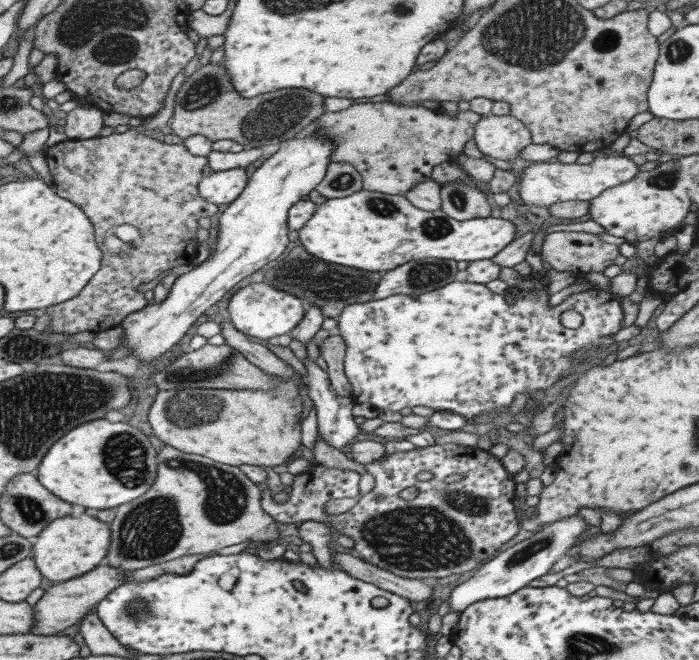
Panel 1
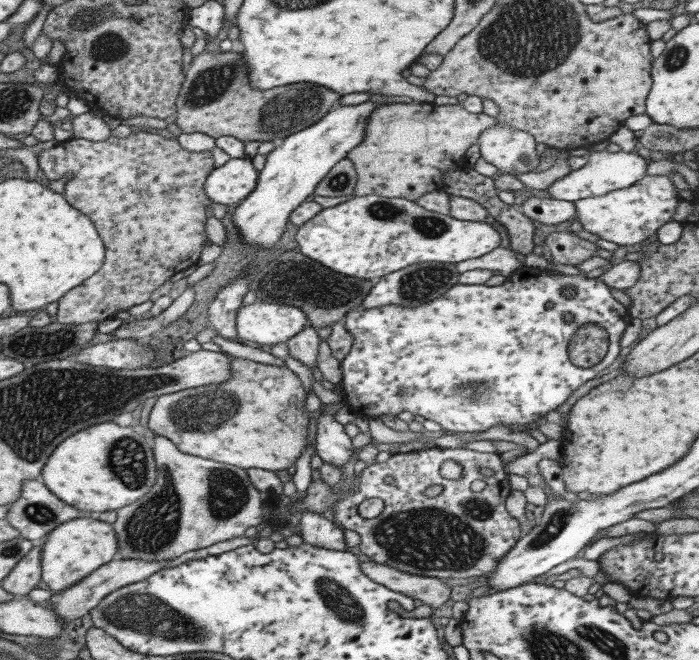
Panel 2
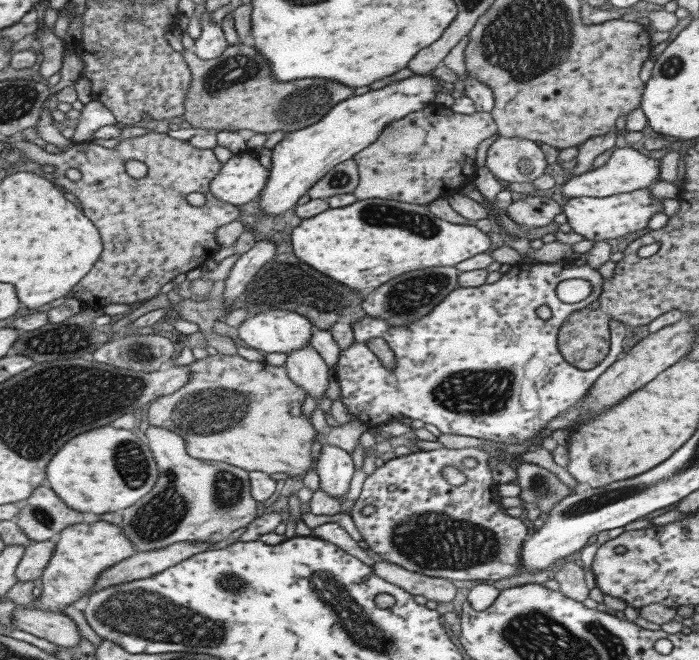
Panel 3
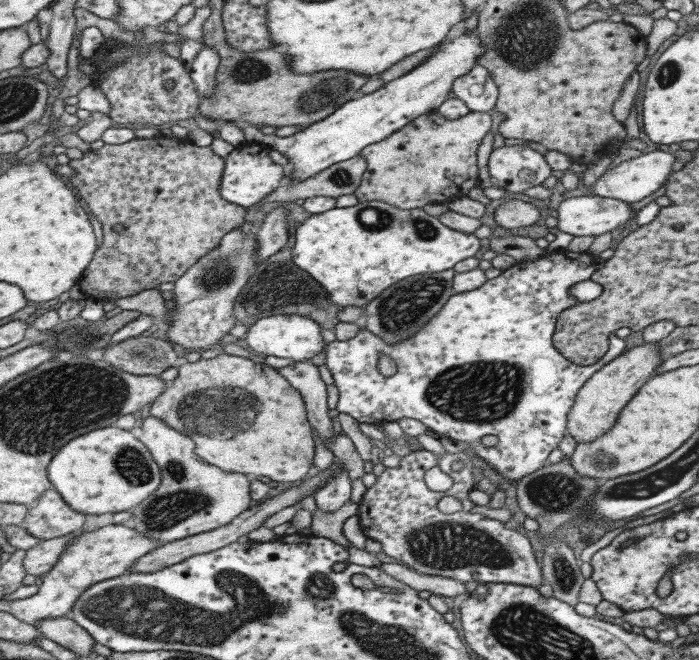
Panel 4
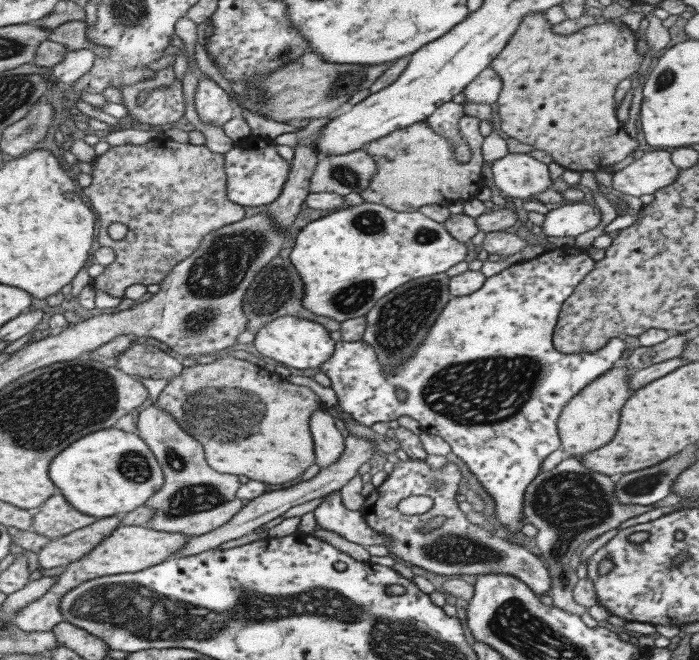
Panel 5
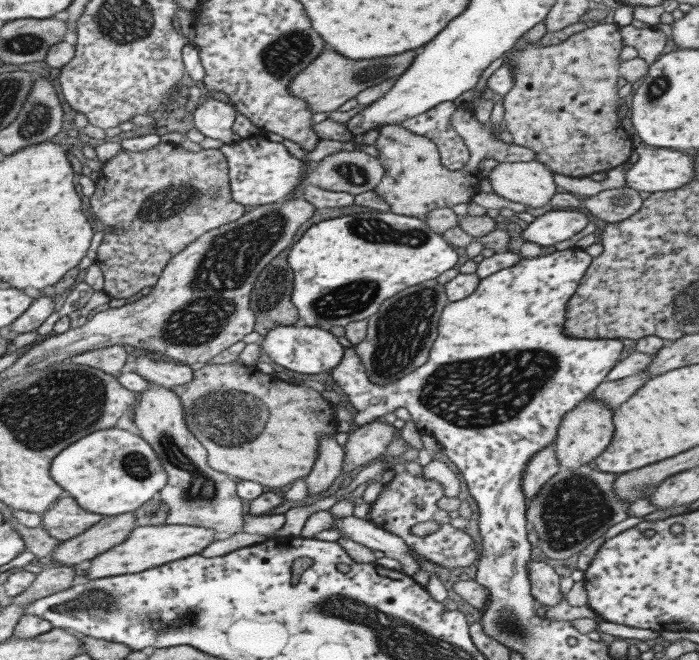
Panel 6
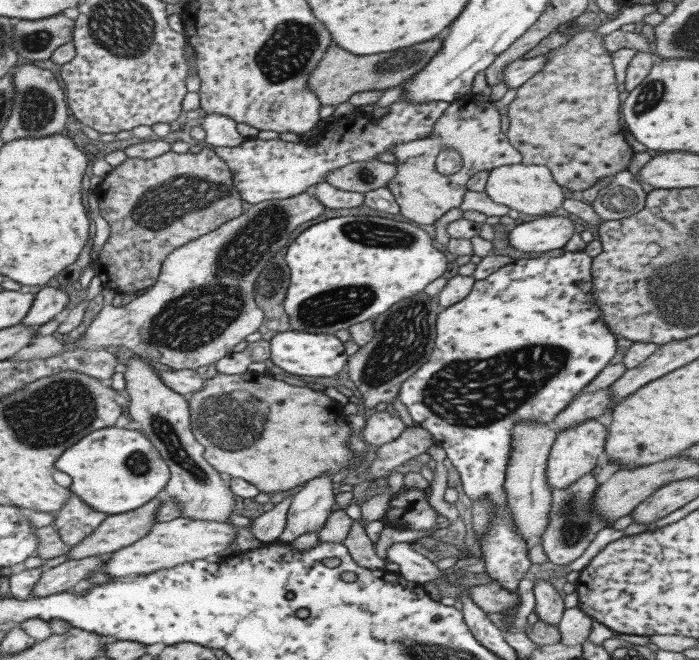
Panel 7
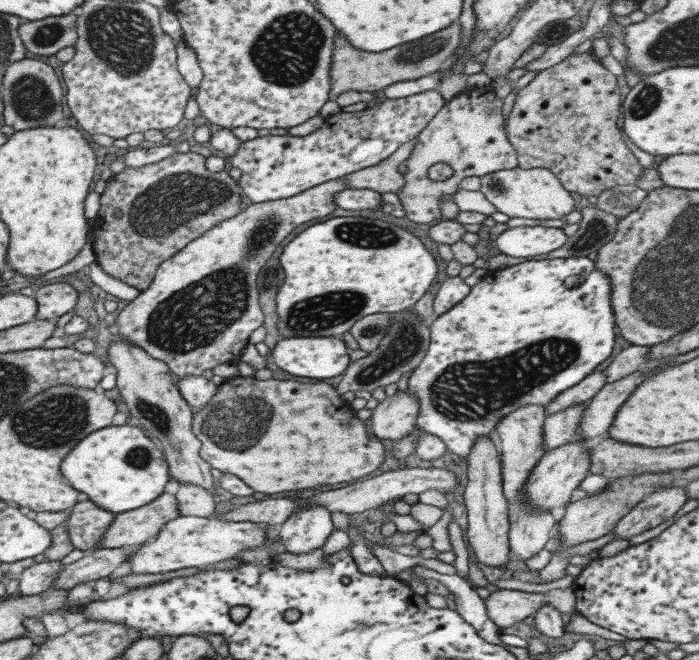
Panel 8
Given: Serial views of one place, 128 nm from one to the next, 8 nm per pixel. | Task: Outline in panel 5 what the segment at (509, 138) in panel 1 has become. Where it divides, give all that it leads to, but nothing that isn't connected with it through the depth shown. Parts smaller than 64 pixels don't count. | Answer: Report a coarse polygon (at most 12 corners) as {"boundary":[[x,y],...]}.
{"boundary":[[527,153],[491,163],[504,196],[534,199],[552,186],[547,165]]}

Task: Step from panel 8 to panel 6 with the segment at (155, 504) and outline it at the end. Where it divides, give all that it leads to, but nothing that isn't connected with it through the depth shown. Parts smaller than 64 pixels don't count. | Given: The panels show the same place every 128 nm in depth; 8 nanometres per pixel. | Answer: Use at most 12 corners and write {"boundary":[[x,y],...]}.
{"boundary":[[135,514],[101,517],[81,534],[60,541],[51,560],[89,560],[129,535]]}

